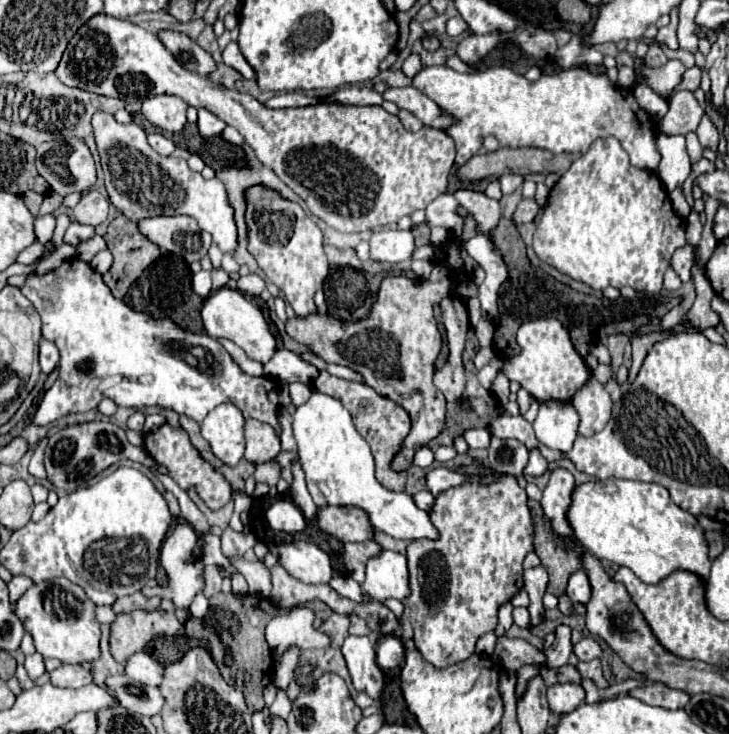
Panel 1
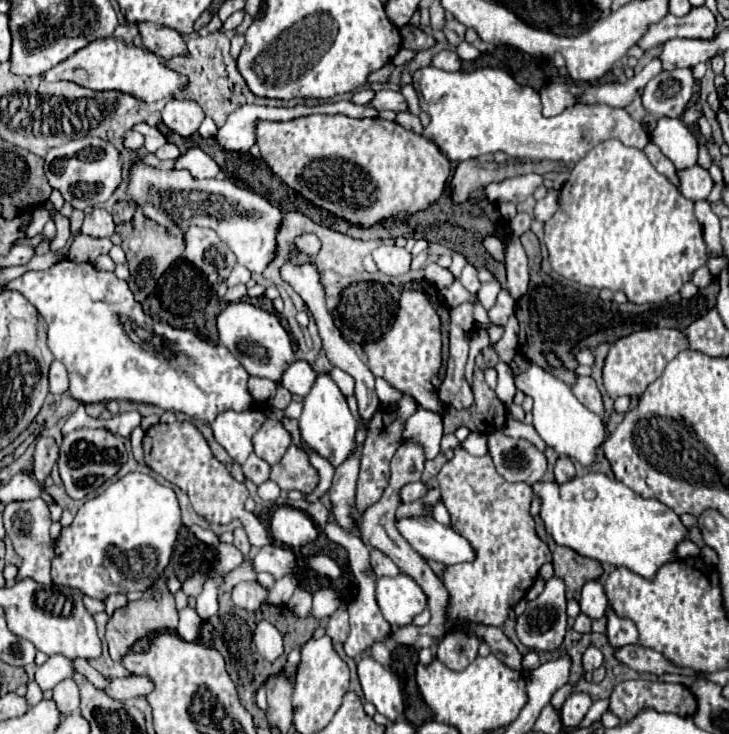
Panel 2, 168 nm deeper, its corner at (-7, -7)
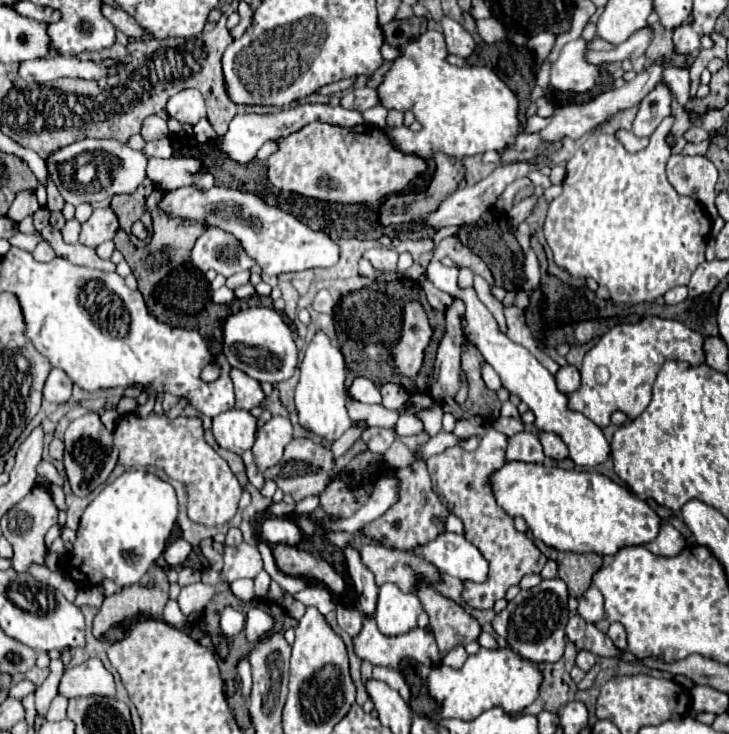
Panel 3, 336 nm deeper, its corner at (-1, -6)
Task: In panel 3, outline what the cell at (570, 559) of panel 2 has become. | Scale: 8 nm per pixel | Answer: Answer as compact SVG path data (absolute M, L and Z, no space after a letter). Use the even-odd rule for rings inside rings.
M534 539L534 543L538 545L538 549L558 561L560 571L558 577L568 585L568 593L572 597L582 597L584 591L590 587L592 583L592 575L600 569L602 565L602 557L594 555L594 553L586 553L586 555L578 555L578 553L562 553L562 551L554 551L552 547L546 547L542 541Z

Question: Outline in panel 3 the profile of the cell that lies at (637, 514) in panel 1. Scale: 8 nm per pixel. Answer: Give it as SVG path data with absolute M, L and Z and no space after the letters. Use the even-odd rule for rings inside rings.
M508 461L490 477L496 503L510 517L524 517L536 539L548 547L572 553L616 555L624 547L652 541L660 529L660 517L646 501L600 473L586 469L562 469Z

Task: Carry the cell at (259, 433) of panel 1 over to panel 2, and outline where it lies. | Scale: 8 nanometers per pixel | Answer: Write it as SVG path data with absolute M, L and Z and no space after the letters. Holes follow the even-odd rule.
M268 418L262 424L262 428L254 434L252 444L254 444L254 452L262 460L266 460L268 464L276 464L282 460L284 452L292 444L292 440L290 440L290 434L286 432L286 428L278 420Z

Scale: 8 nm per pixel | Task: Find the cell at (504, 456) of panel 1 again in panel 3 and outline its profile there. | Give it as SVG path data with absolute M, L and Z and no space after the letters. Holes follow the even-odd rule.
M524 429L518 435L510 437L506 449L506 461L526 461L526 463L542 463L544 453L542 445L534 431Z

